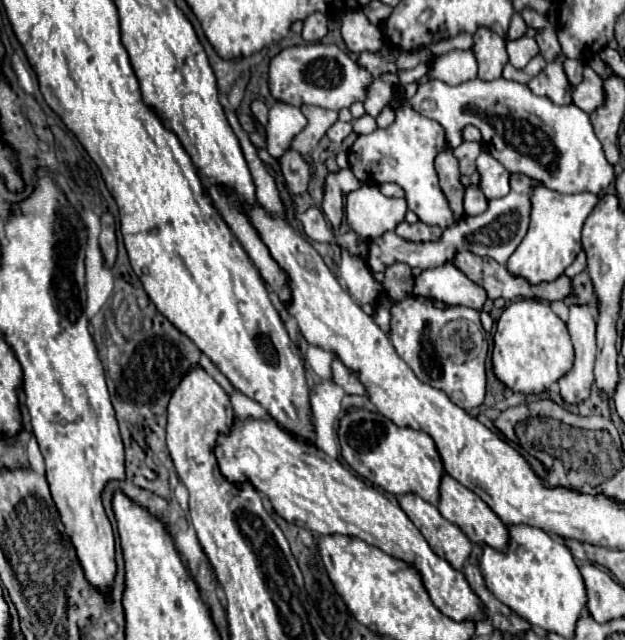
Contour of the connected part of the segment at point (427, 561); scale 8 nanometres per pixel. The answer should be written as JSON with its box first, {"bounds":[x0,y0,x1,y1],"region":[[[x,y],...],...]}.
{"bounds":[215,417,487,623],"region":[[[235,417],[231,431],[217,437],[215,455],[225,479],[237,487],[249,481],[257,491],[267,495],[275,513],[285,521],[317,535],[339,533],[359,537],[387,555],[413,565],[421,575],[433,605],[453,621],[479,623],[487,617],[481,599],[471,589],[463,571],[453,569],[445,559],[433,553],[403,509],[397,503],[393,505],[383,491],[361,481],[321,449],[301,443],[287,431],[279,429],[273,421]]]}

